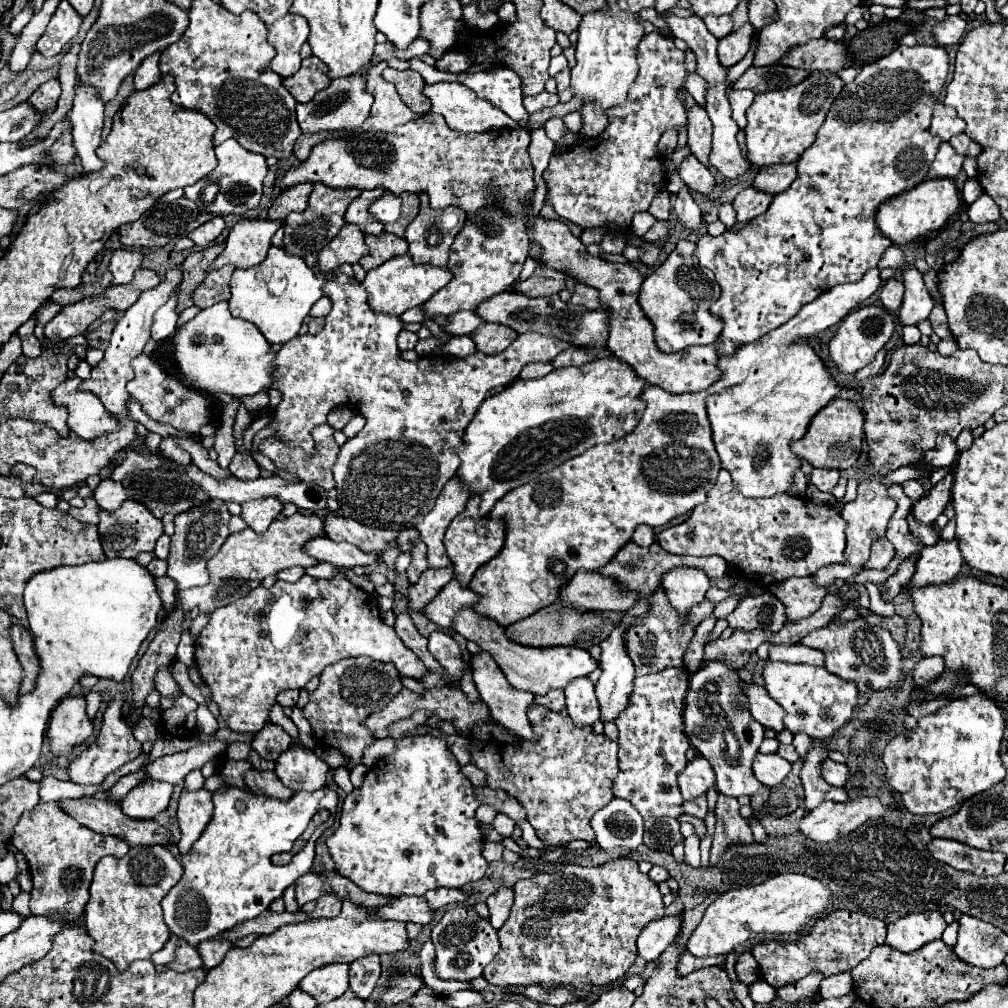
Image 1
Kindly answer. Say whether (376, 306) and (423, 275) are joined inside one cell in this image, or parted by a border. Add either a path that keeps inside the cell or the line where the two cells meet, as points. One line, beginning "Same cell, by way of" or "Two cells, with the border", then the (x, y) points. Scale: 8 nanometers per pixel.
Same cell, by way of (392, 288)

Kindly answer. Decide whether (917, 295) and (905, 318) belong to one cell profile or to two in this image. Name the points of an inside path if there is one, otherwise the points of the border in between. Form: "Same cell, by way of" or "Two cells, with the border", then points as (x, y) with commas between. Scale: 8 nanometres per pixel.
Same cell, by way of (905, 316)

